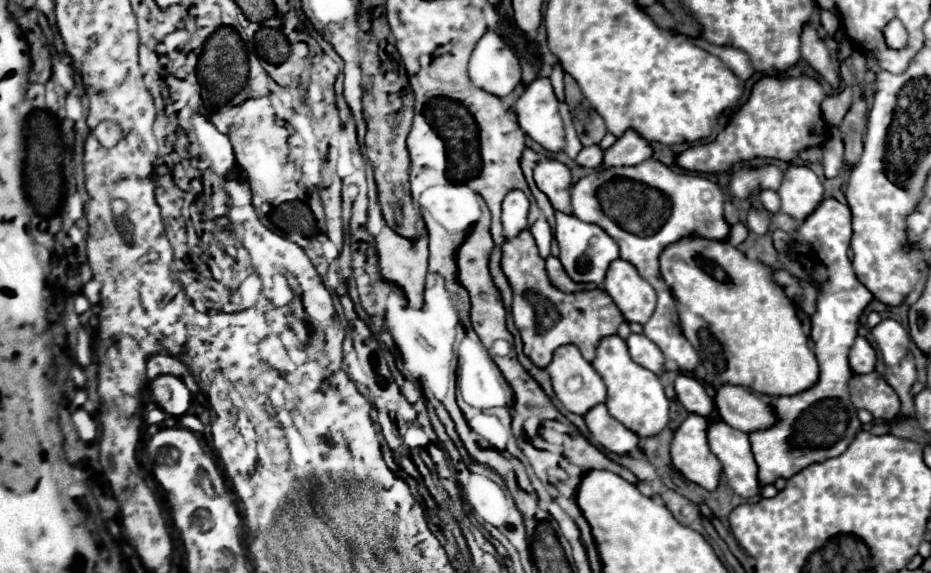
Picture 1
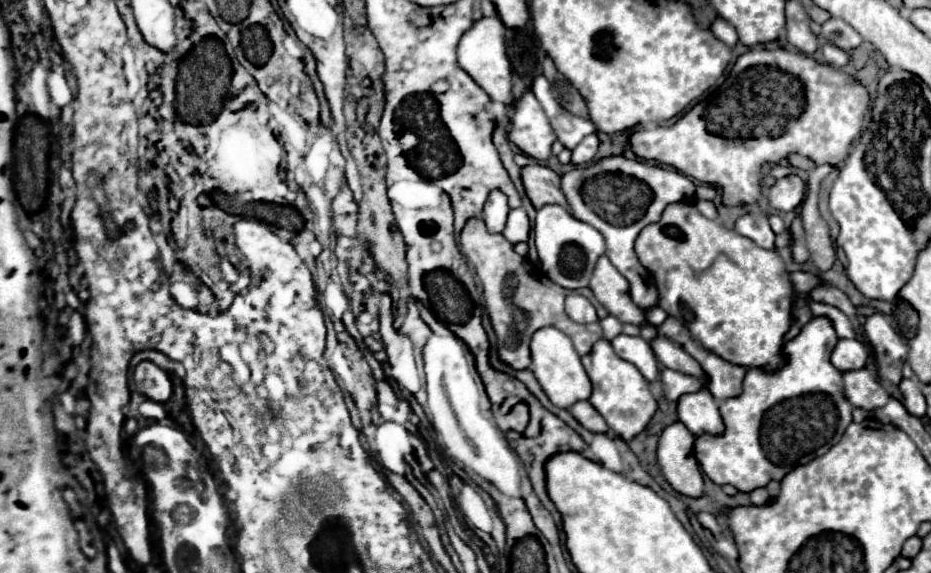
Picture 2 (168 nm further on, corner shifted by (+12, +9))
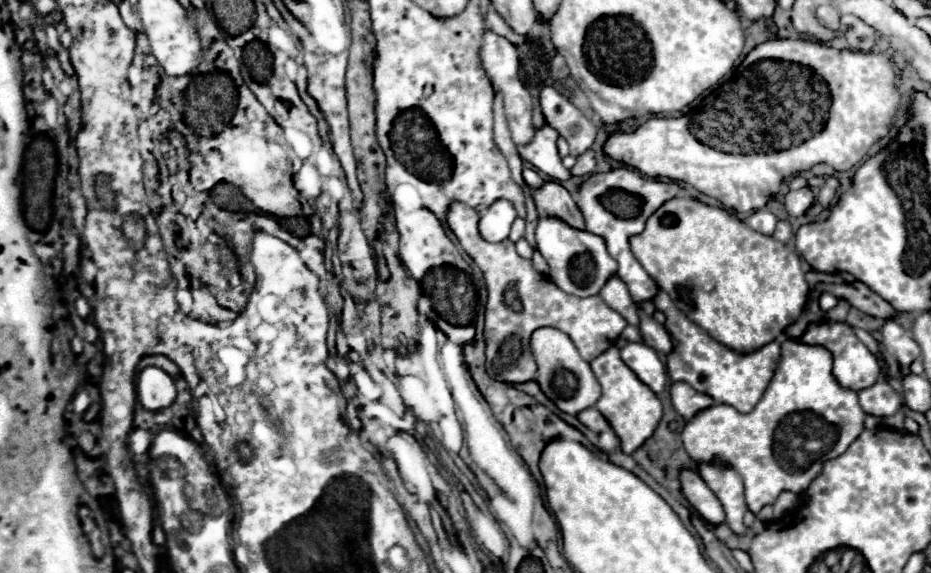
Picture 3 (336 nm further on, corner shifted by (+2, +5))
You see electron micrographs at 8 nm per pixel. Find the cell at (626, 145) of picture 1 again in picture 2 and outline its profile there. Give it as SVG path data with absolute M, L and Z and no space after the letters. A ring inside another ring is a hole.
M596 134L586 136L586 138L572 150L572 160L570 160L570 164L582 166L582 164L592 162L596 150L598 150L598 138L596 138Z

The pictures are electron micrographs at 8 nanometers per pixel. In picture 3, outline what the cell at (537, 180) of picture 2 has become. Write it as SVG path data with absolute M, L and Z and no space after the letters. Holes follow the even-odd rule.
M556 180L544 182L544 186L532 192L532 198L536 202L540 218L558 216L560 220L566 220L566 224L574 228L584 228L584 216L580 208L576 206L570 192L560 182Z

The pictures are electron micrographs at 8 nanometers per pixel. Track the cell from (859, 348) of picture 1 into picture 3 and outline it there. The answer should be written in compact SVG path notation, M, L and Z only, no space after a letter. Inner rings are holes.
M820 322L820 324L810 324L810 328L806 330L806 334L800 338L800 342L804 344L818 344L824 346L832 352L834 356L834 376L836 380L850 390L862 390L868 388L870 384L874 384L880 376L880 364L876 360L876 356L856 338L854 330L850 324L846 322Z

